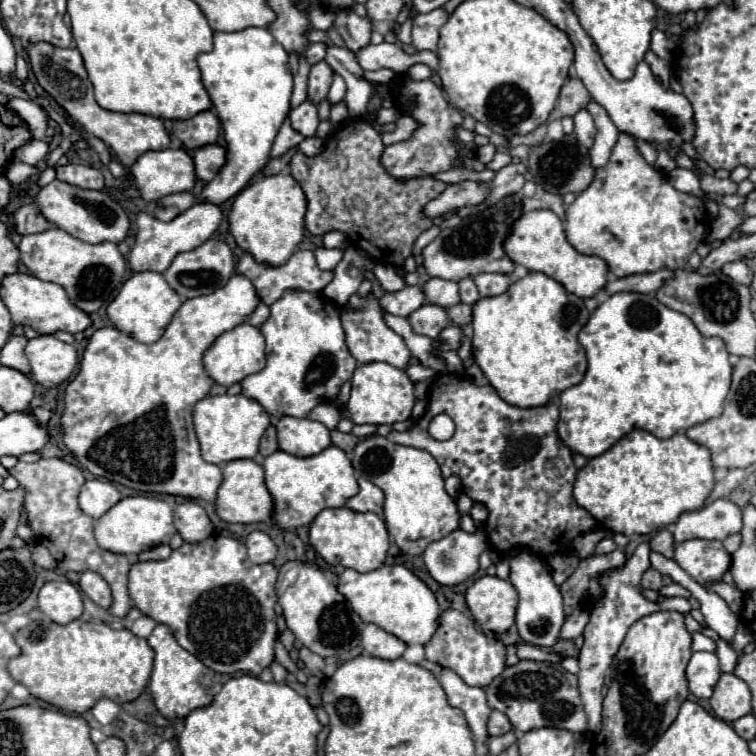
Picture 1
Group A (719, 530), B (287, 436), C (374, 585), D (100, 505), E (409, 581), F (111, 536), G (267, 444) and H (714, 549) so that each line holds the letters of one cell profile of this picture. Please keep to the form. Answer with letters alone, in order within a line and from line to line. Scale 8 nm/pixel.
A
B
C E
D
F
G
H

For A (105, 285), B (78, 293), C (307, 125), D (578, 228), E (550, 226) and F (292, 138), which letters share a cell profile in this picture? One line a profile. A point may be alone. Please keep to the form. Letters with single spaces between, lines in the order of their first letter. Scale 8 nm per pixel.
A B
C
D
E
F

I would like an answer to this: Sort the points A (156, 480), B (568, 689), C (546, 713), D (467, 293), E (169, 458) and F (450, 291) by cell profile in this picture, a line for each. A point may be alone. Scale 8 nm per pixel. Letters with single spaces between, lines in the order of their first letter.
A E
B C
D
F

